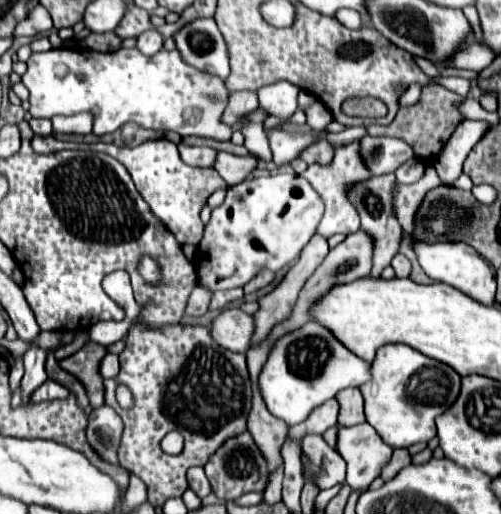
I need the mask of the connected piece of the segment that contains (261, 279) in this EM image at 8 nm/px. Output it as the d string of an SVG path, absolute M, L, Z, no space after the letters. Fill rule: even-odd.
M262 270L262 272L258 272L258 274L244 286L244 292L250 294L250 292L254 292L254 290L258 290L258 288L264 288L264 286L270 284L272 280L274 280L274 272Z

